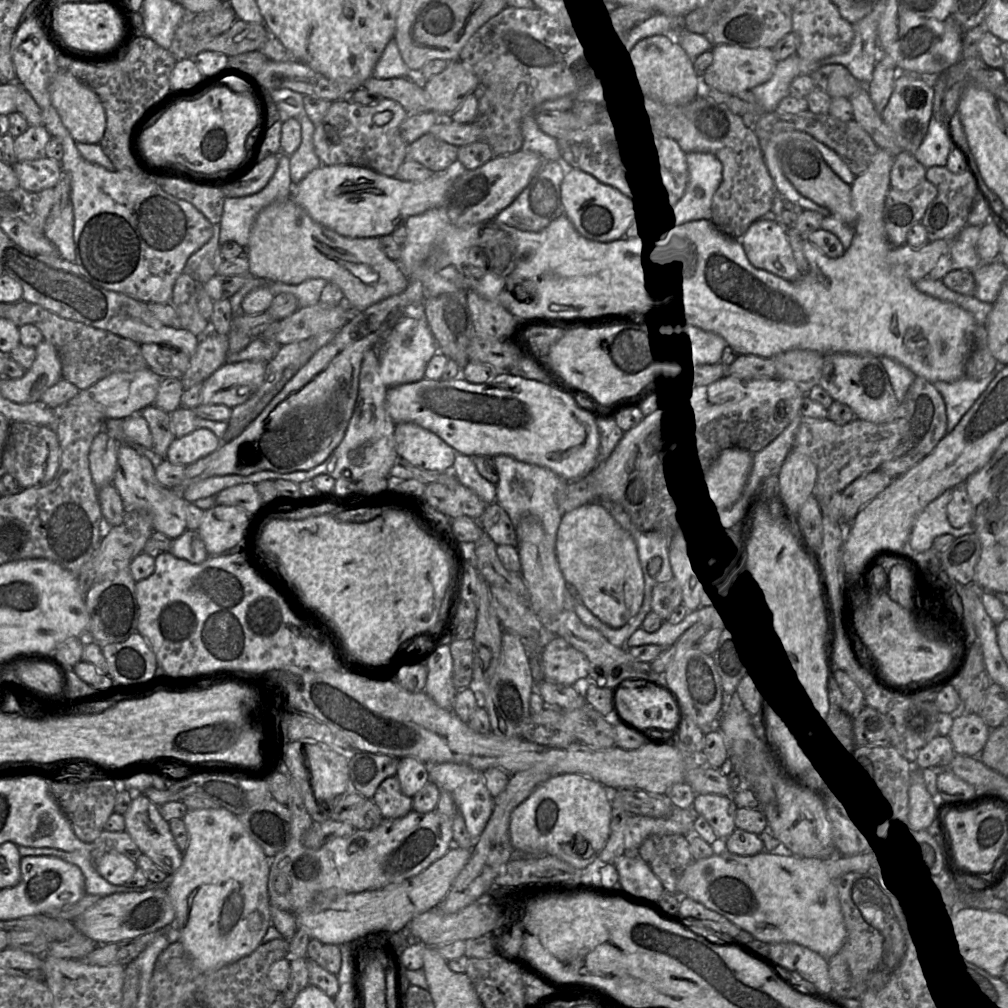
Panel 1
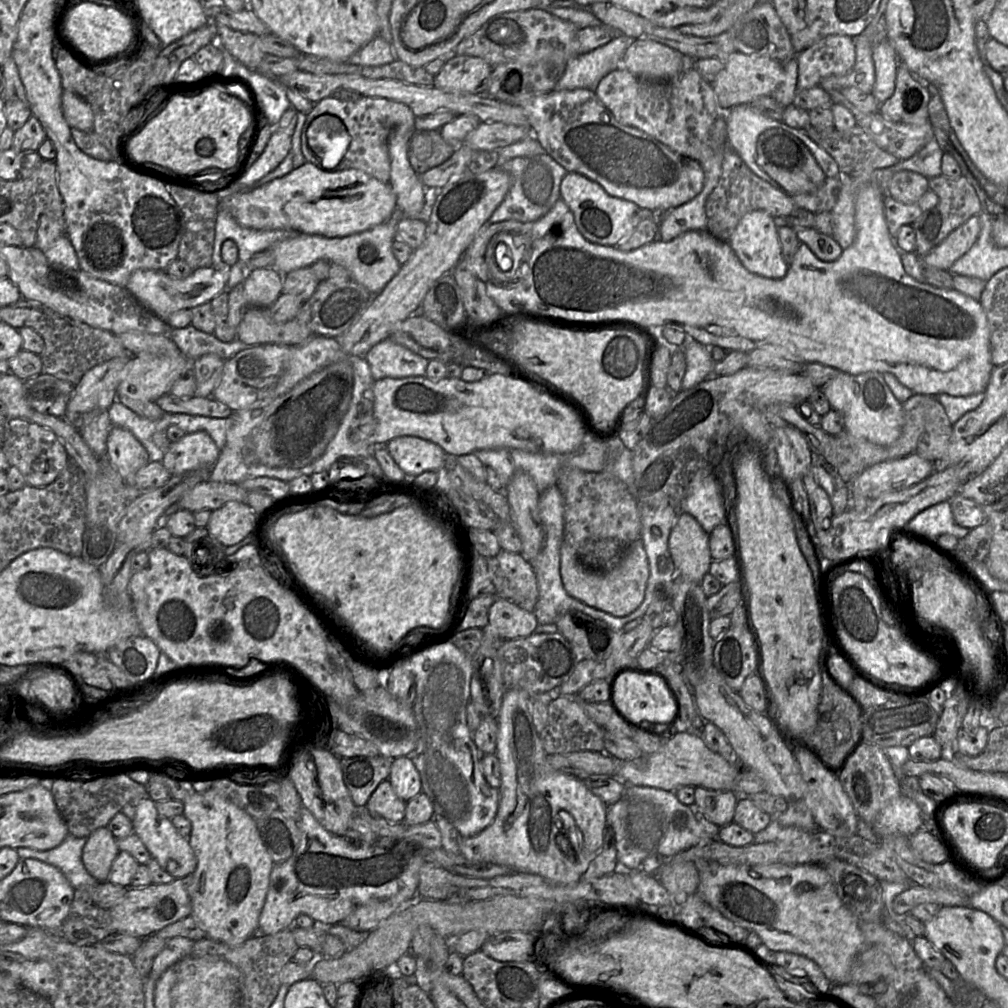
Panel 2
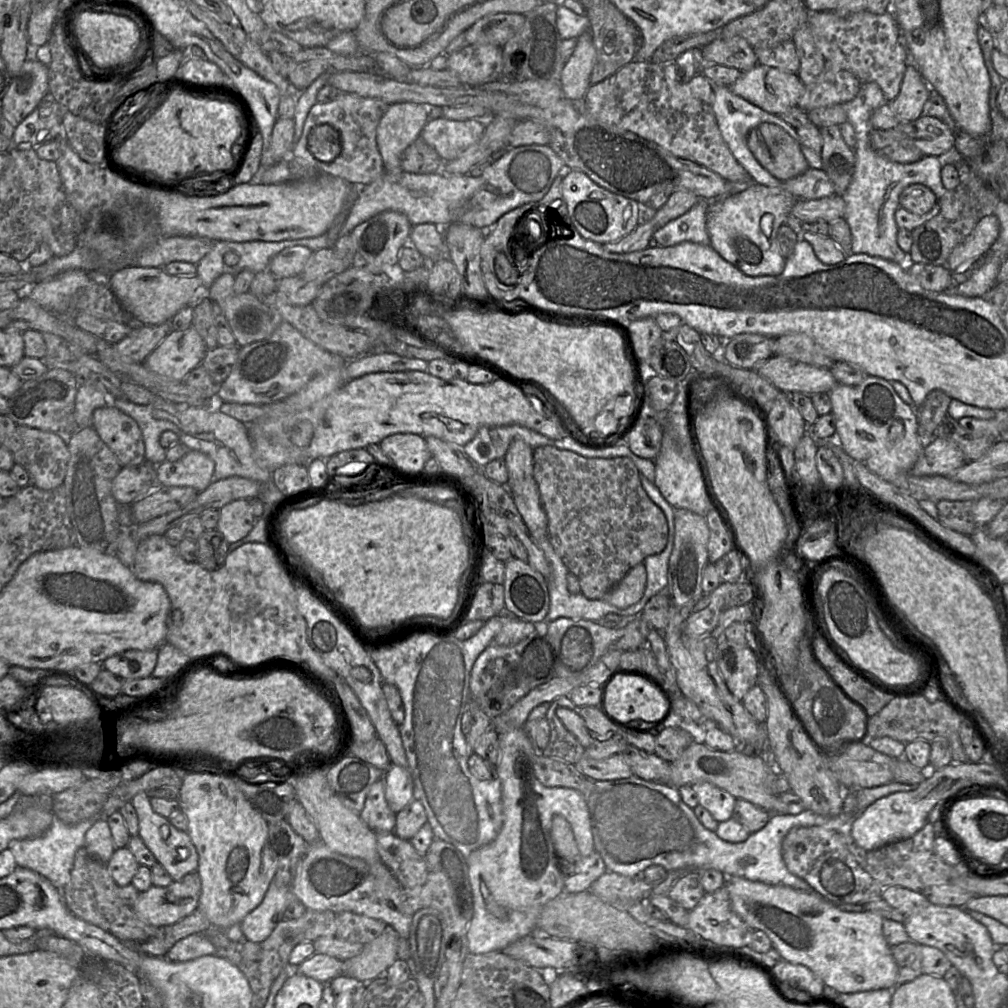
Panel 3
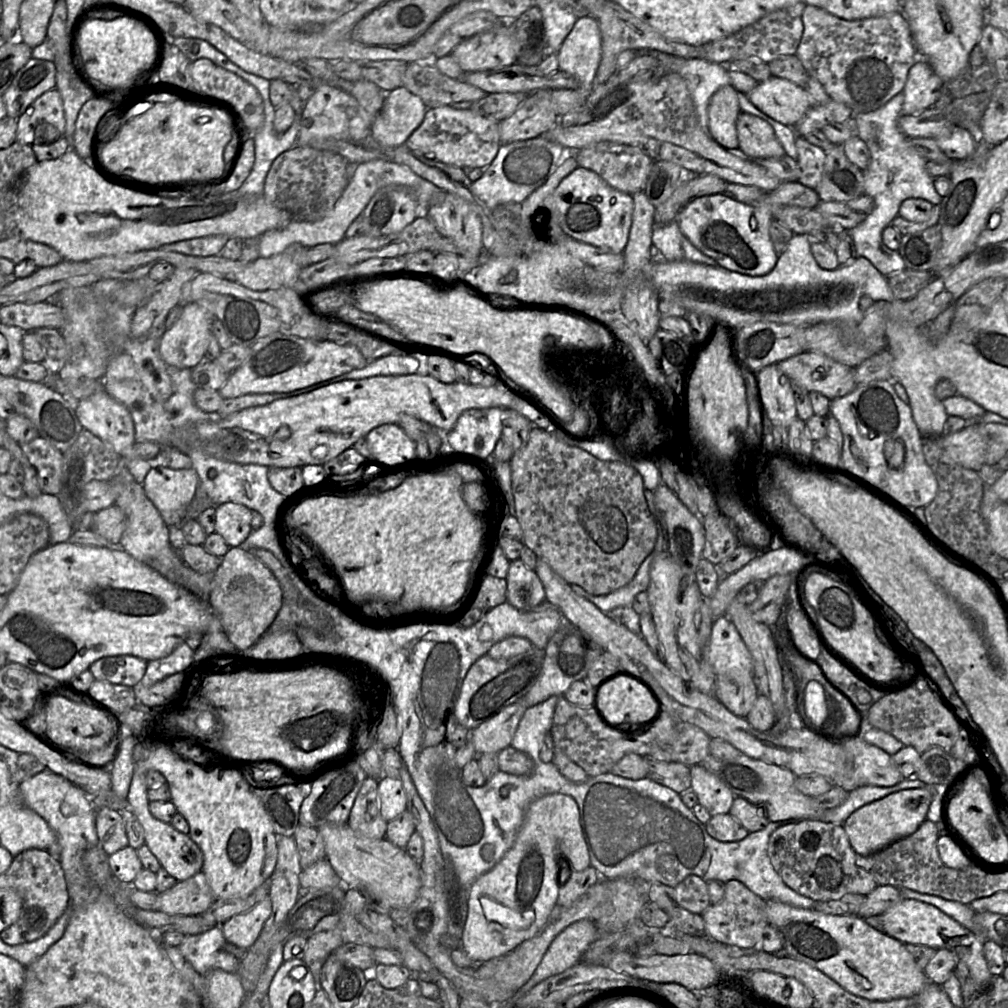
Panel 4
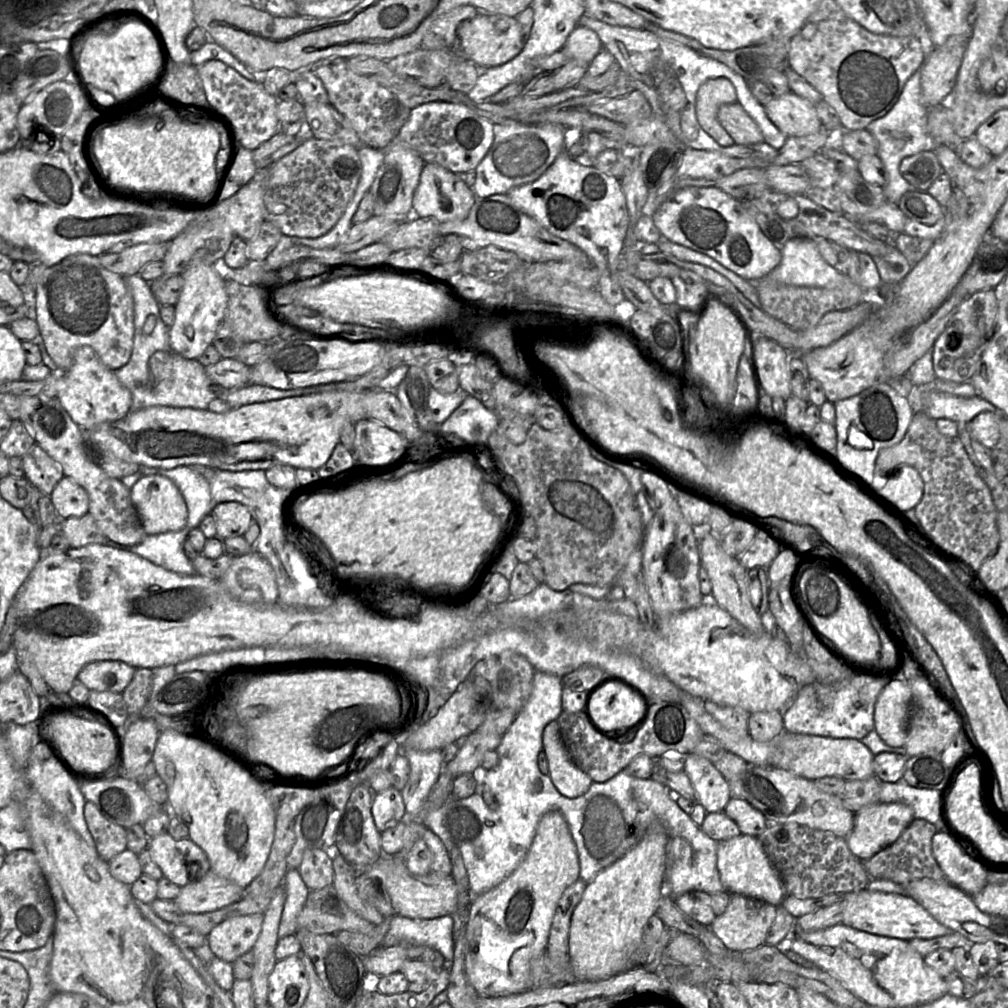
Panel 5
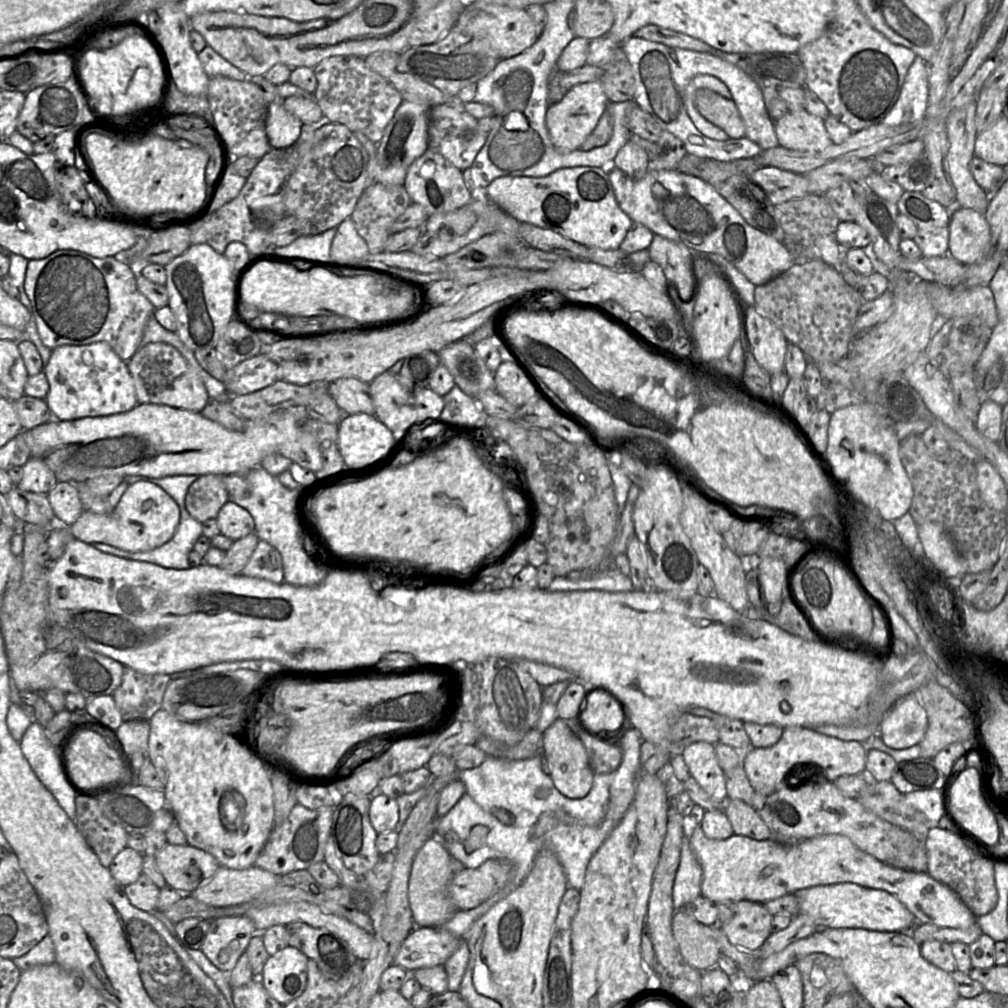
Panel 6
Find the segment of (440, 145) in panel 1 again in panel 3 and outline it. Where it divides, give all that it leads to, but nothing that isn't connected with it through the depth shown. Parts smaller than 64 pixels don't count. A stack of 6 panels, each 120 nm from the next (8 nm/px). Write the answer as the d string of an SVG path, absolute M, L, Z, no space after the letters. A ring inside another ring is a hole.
M421 136L417 137L402 153L403 171L413 174L434 174L443 169L443 160Z

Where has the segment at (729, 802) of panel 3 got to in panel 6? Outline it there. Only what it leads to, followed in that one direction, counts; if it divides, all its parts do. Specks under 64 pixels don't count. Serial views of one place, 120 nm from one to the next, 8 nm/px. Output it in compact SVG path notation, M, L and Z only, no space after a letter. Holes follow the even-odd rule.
M694 742L682 751L690 775L717 803L728 800L724 771L718 764L715 744Z

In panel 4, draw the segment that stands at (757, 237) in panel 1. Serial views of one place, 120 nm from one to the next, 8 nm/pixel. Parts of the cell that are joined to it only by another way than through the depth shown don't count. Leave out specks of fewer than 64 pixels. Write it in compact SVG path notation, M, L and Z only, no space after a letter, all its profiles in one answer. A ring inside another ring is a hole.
M783 182L777 189L765 192L759 200L752 204L740 202L724 193L695 198L680 210L676 220L682 233L691 243L705 255L713 258L719 266L749 276L761 276L772 271L780 257L777 255L769 235L770 224L775 219L775 210L786 205L816 208L820 201L816 189L809 188L799 182Z

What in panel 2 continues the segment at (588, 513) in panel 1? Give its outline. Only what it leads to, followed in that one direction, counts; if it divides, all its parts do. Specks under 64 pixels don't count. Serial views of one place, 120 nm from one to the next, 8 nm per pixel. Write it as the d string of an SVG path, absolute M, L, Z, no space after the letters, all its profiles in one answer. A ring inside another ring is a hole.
M641 539L630 544L619 562L609 571L593 571L579 560L566 541L560 546L560 574L566 592L583 603L616 617L626 616L642 603L649 577L649 564Z

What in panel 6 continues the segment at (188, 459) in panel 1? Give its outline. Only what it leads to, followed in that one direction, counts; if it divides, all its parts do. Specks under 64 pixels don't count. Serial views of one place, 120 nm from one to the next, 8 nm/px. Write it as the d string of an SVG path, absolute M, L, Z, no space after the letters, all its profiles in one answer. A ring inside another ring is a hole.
M140 481L128 487L111 513L105 515L83 511L70 526L73 538L87 543L104 543L129 552L145 552L172 539L180 522L180 510L173 498L159 486Z

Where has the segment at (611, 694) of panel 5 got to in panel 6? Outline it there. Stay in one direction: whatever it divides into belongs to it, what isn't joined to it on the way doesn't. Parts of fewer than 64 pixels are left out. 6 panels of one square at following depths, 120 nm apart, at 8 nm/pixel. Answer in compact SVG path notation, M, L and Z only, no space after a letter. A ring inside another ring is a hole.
M594 691L582 713L586 728L592 733L615 731L626 727L629 714L625 707L605 691Z

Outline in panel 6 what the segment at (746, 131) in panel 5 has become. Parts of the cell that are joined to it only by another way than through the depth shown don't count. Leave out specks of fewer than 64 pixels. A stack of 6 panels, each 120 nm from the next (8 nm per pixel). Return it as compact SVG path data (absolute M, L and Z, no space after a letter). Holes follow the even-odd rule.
M698 89L695 95L695 106L708 121L724 130L730 138L745 137L745 124L737 105L713 90Z

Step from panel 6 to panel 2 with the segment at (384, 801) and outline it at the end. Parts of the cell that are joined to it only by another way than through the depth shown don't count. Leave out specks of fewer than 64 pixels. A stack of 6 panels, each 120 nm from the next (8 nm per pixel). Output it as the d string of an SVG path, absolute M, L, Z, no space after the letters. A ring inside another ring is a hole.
M400 756L391 760L388 780L396 795L407 802L422 792L420 774L408 756Z

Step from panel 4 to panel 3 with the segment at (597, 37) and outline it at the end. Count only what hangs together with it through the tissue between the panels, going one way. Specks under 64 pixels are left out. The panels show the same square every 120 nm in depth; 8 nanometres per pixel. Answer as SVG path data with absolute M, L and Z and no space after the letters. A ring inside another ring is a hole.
M584 33L577 38L576 48L561 73L560 84L564 97L572 100L585 98L591 86L595 58L592 34Z

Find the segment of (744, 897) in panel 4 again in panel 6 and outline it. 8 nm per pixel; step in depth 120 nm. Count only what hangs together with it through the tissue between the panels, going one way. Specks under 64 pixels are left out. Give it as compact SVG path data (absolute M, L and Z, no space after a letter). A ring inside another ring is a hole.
M742 900L736 902L735 914L730 921L719 924L729 941L737 947L758 953L759 949L771 935L773 915L765 908L764 904Z

